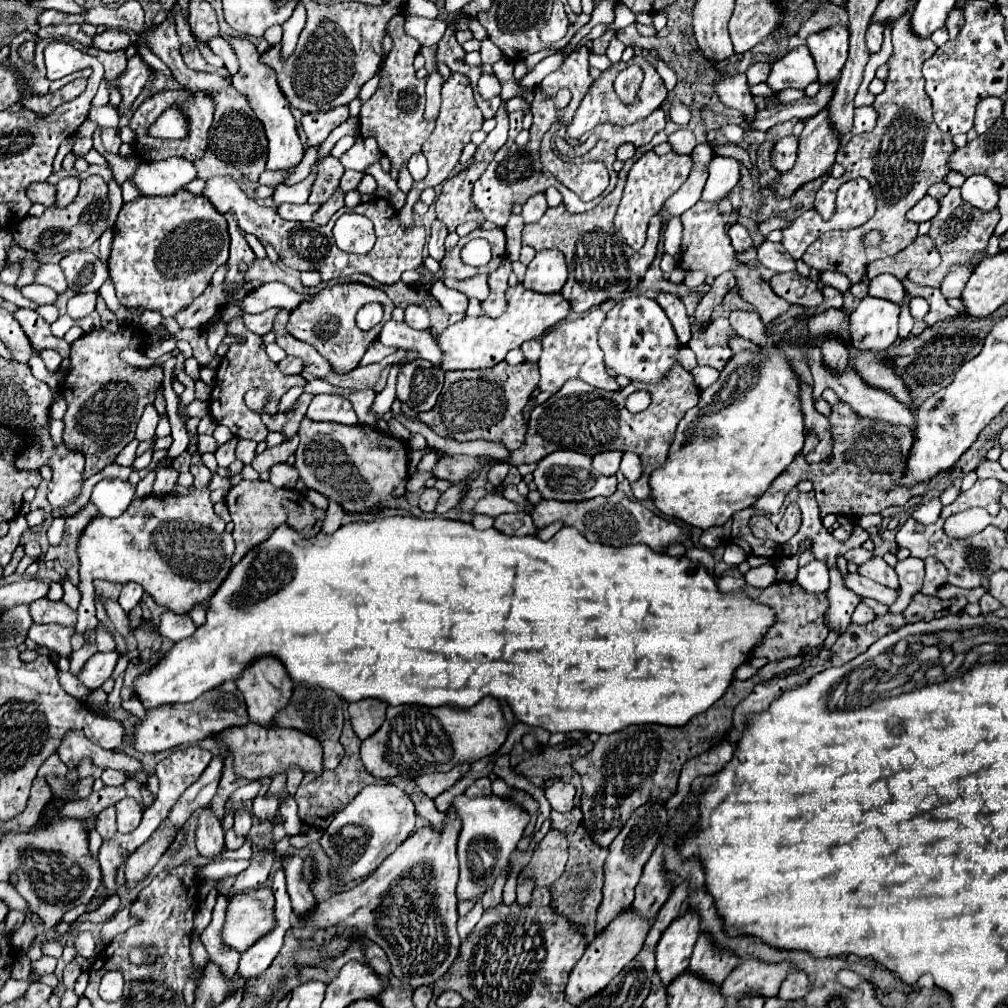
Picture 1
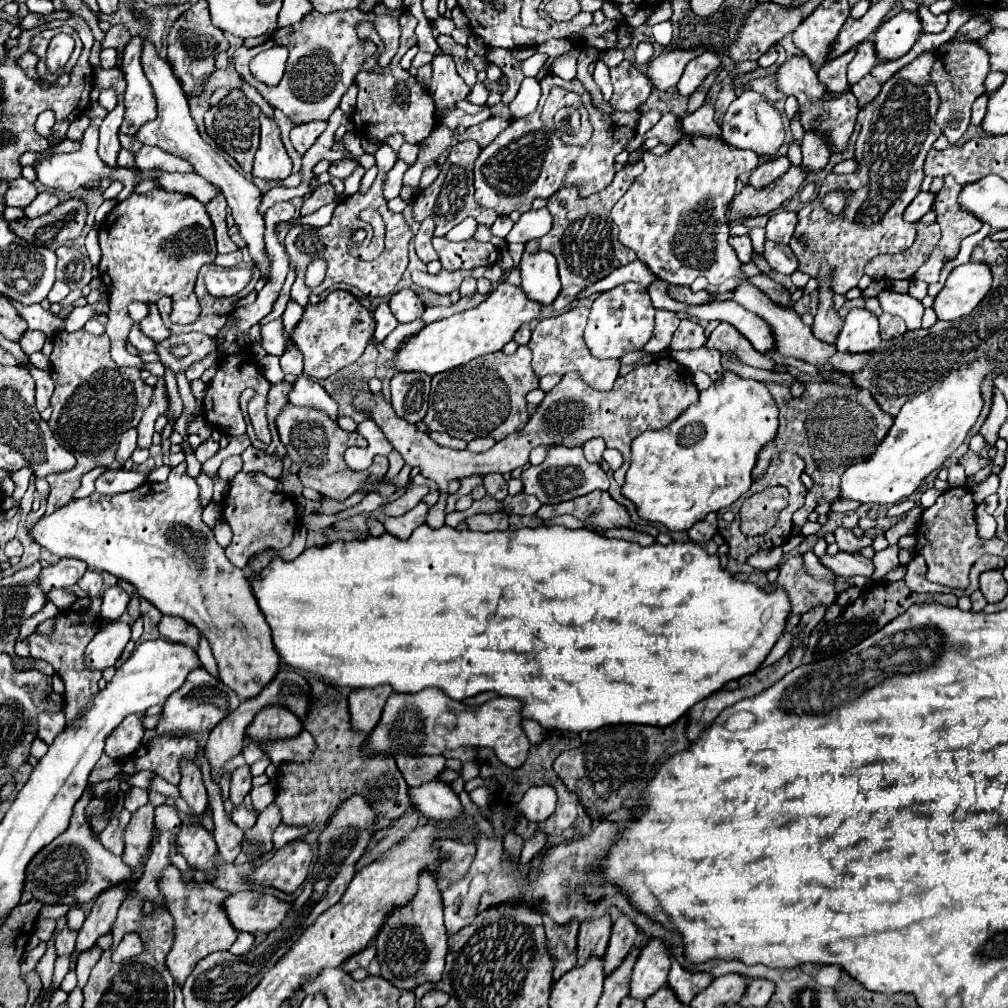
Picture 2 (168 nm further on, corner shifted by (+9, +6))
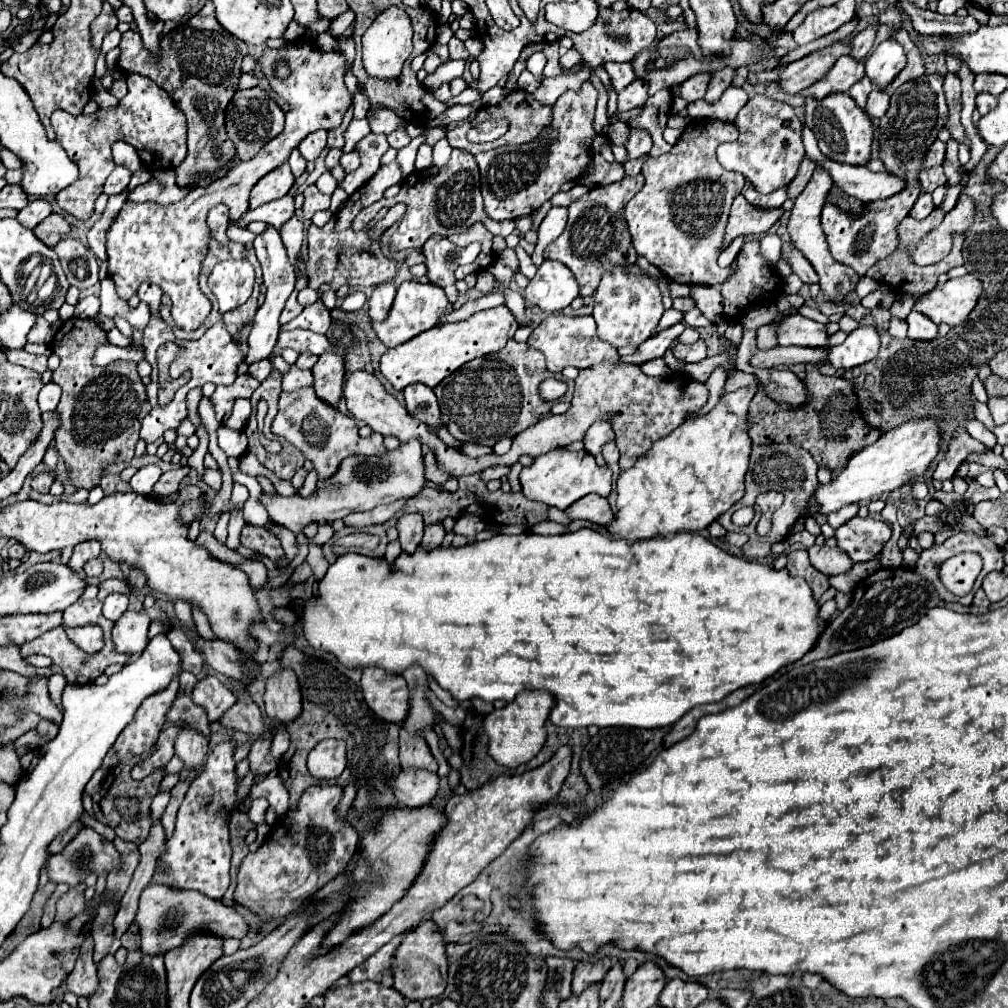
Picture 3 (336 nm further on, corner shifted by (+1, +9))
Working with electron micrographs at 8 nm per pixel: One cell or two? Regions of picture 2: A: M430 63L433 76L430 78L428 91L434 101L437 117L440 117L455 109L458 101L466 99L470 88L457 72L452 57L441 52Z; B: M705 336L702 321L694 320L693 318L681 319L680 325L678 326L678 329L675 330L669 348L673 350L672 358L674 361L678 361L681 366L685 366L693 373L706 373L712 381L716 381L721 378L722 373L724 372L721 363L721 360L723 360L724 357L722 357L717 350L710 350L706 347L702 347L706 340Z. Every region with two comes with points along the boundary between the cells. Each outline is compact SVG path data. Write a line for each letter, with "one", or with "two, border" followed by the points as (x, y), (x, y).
A: one
B: two, border (701, 347), (680, 349), (673, 352)

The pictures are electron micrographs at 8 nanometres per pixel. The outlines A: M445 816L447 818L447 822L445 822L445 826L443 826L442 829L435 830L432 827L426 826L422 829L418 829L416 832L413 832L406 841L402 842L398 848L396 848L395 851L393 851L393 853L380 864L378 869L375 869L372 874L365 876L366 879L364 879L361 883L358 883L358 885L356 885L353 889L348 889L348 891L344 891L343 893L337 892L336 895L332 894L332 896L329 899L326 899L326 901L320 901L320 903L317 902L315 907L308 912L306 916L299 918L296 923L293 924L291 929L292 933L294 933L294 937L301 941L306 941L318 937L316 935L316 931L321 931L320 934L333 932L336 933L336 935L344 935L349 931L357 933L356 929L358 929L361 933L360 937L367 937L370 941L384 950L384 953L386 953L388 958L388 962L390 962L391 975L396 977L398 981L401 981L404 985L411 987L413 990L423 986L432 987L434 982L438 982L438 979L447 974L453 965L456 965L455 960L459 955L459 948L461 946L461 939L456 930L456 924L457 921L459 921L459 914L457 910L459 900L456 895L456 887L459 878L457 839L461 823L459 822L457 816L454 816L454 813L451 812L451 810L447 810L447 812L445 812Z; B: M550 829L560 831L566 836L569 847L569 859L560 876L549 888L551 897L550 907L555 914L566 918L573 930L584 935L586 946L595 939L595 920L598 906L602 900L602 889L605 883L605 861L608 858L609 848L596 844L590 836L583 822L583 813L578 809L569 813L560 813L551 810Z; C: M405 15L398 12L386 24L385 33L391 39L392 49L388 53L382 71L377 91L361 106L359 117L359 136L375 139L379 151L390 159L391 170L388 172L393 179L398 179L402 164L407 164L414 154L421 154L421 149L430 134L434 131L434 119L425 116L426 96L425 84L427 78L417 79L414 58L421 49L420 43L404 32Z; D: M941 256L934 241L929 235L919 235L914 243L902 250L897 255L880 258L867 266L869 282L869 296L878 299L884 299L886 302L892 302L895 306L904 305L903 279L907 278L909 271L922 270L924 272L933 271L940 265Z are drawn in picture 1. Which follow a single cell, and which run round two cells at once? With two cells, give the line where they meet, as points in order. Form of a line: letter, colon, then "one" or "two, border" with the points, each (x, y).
A: one
B: one
C: one
D: two, border (870, 280), (879, 274), (889, 273), (901, 282)

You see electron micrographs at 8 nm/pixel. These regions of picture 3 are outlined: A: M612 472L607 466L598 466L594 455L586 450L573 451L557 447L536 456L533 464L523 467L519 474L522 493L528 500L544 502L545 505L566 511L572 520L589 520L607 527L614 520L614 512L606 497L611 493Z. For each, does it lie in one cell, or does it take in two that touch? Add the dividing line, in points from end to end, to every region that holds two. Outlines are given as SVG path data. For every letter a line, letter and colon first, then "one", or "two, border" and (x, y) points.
A: two, border (605, 497), (597, 493), (589, 493), (575, 501), (566, 511)

